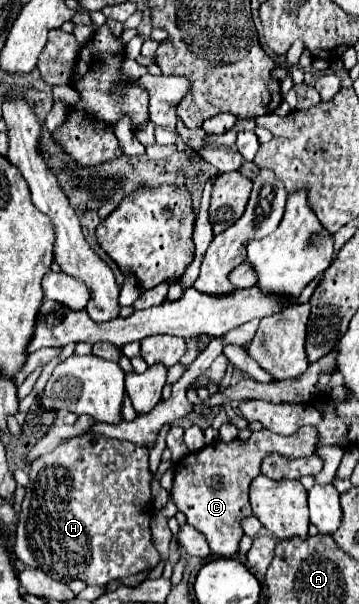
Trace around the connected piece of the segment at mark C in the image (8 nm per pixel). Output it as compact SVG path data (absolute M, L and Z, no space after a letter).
M303 426L295 434L281 436L263 428L253 432L249 440L235 438L231 442L215 440L209 446L191 452L175 466L175 480L171 488L173 502L187 516L187 524L195 526L211 548L211 554L233 558L239 552L239 542L243 538L241 520L253 516L249 504L249 484L261 472L261 460L265 454L279 452L287 458L299 458L313 452L315 428Z

